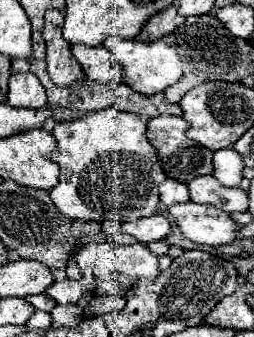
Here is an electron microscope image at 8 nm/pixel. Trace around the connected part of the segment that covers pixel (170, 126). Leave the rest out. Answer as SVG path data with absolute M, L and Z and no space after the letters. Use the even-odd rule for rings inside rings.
M157 116L147 124L147 138L151 138L151 144L159 152L159 162L163 172L167 174L167 178L173 178L185 184L197 176L213 174L213 152L189 140L187 130L189 130L189 124L181 116Z

